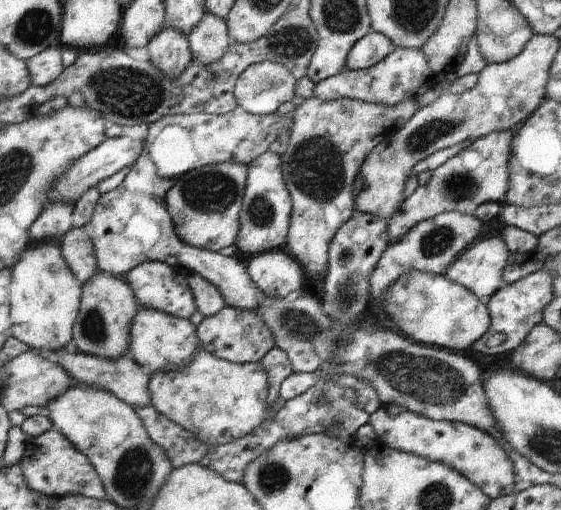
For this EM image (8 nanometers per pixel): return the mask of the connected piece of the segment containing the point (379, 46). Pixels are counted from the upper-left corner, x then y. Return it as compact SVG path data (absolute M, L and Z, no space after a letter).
M370 31L350 49L346 68L350 70L370 69L397 47L386 35Z

